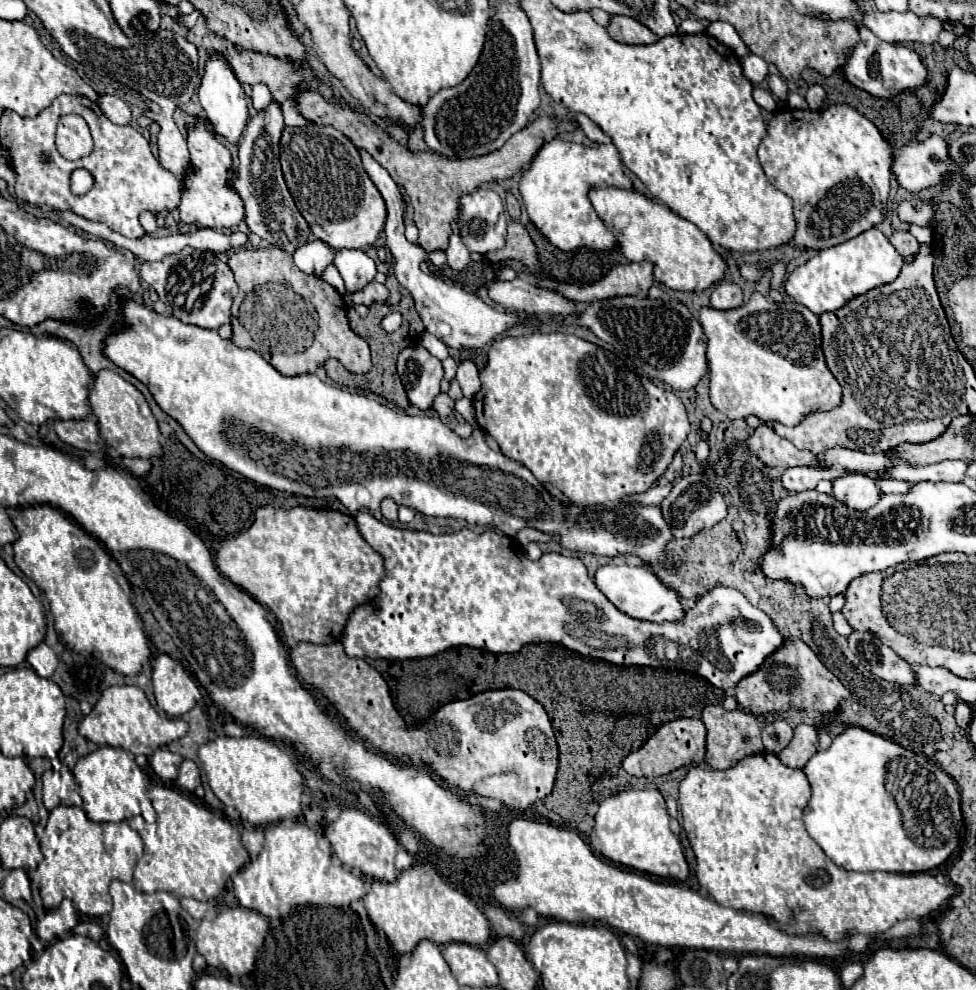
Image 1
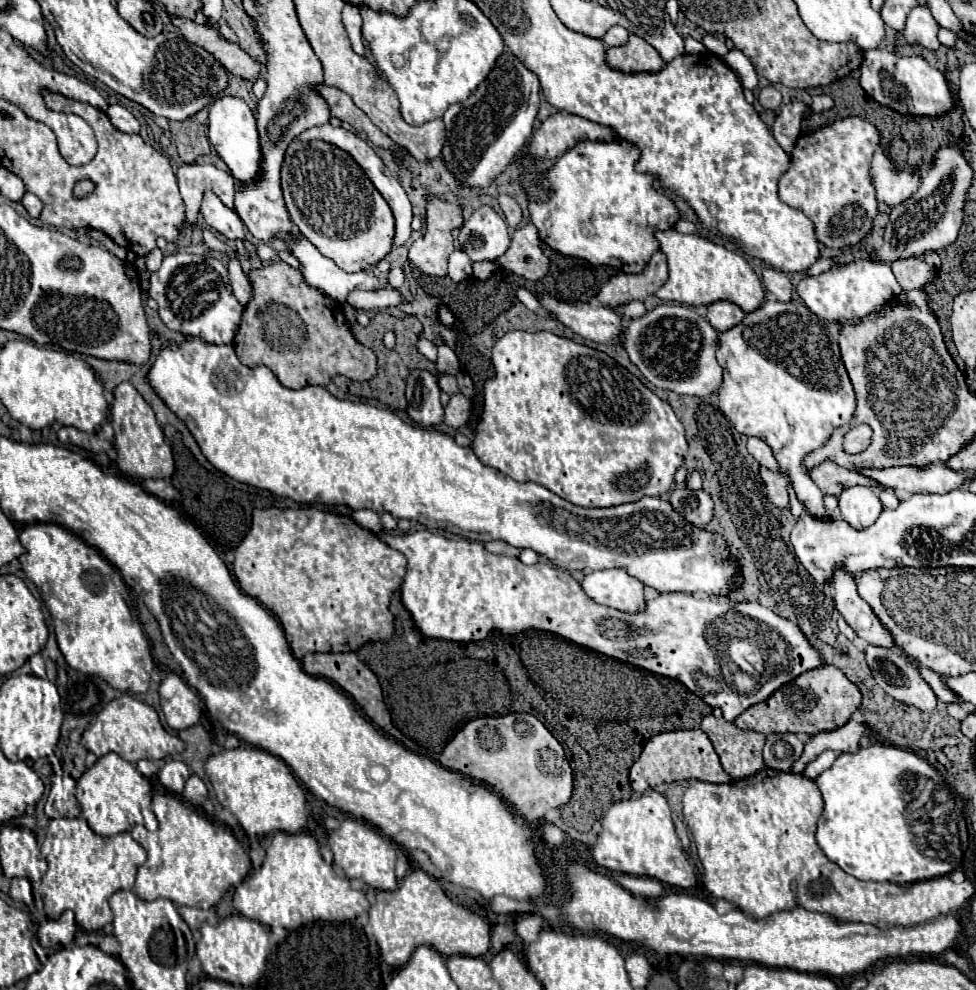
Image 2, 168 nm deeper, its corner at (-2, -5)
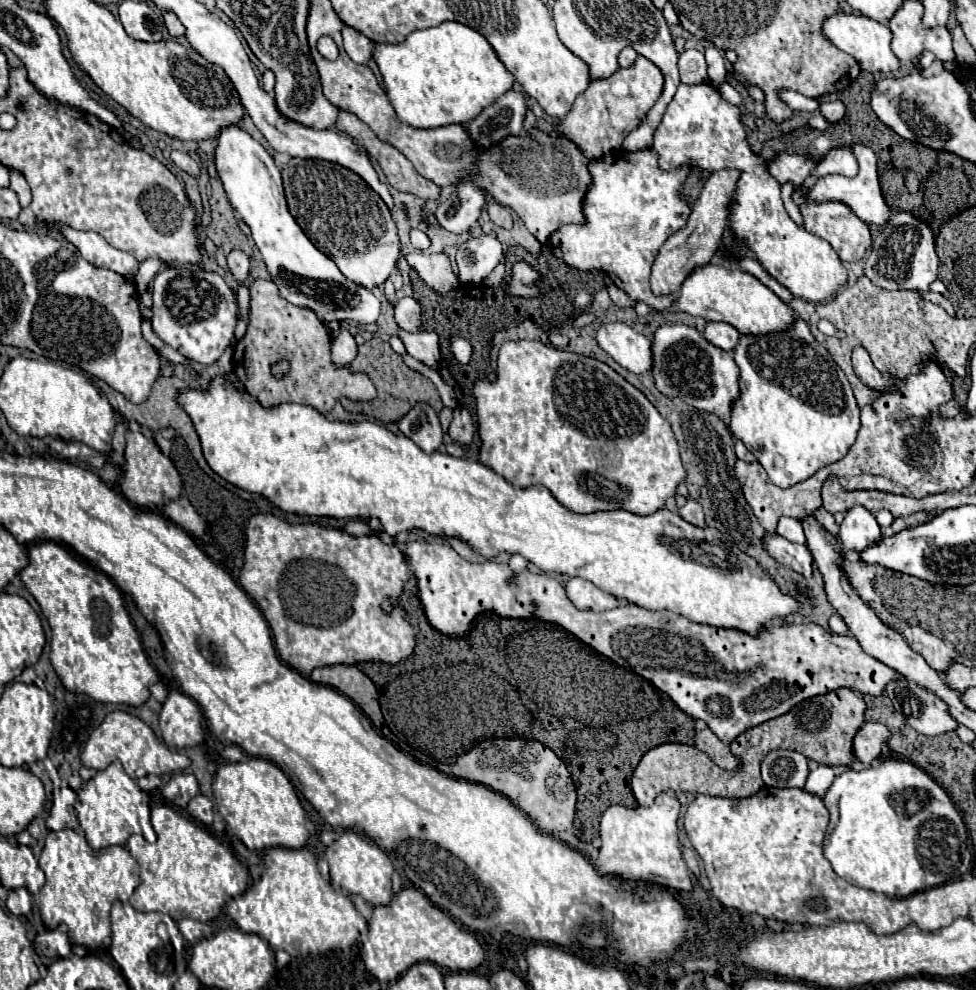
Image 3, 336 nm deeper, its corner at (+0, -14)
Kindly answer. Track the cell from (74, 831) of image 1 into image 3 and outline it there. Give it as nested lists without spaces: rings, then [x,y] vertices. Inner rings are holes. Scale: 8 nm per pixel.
[[[60,830],[60,832],[48,832],[44,850],[40,854],[40,868],[46,874],[46,884],[34,901],[39,906],[42,920],[48,928],[56,928],[58,924],[68,924],[68,936],[76,944],[86,944],[88,948],[98,948],[104,938],[110,936],[110,906],[116,900],[128,900],[134,888],[140,882],[140,866],[130,856],[130,852],[124,846],[108,846],[102,850],[94,850],[88,846],[84,834],[76,830]]]

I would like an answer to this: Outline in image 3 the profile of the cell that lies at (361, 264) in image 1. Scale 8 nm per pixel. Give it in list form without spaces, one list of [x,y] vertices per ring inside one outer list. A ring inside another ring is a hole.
[[[226,126],[216,138],[214,162],[230,204],[250,226],[252,238],[266,262],[272,282],[288,302],[314,310],[324,322],[376,322],[380,300],[368,288],[350,284],[340,274],[338,266],[306,238],[288,212],[280,170],[258,140],[240,126]]]

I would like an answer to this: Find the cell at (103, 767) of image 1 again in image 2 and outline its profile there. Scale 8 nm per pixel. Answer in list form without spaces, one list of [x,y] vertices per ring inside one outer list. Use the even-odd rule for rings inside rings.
[[[108,753],[96,761],[92,769],[77,780],[76,798],[82,807],[82,817],[88,821],[96,835],[116,835],[130,831],[135,825],[142,825],[148,831],[158,829],[156,815],[152,813],[152,786],[138,769],[124,761],[118,753]]]

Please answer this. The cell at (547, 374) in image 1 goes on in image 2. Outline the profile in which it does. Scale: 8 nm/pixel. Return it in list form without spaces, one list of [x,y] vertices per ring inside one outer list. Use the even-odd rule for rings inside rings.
[[[510,331],[504,337],[500,337],[494,347],[492,347],[492,363],[496,369],[494,379],[488,379],[484,383],[484,411],[478,423],[476,439],[472,443],[472,449],[476,457],[488,465],[498,469],[500,473],[516,479],[516,481],[540,481],[546,489],[552,489],[552,493],[564,497],[566,501],[572,501],[574,505],[580,507],[612,507],[612,505],[622,505],[628,501],[638,501],[646,495],[664,495],[672,489],[674,485],[674,473],[676,469],[684,463],[684,455],[688,453],[688,443],[684,437],[684,425],[672,411],[668,403],[664,403],[660,397],[656,397],[638,377],[634,377],[628,369],[618,365],[610,355],[574,343],[566,337],[558,337],[550,331]]]

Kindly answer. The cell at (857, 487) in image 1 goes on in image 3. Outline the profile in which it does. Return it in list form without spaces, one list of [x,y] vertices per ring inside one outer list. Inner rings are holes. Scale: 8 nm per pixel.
[[[852,506],[850,510],[846,510],[838,536],[846,550],[856,550],[856,552],[864,550],[870,544],[876,544],[882,538],[874,514],[864,506]]]

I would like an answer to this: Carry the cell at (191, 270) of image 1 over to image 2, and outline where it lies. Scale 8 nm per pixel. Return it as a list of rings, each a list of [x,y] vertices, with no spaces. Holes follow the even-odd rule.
[[[184,251],[164,257],[160,269],[150,277],[150,297],[156,299],[158,315],[170,331],[198,337],[212,345],[230,345],[234,341],[244,311],[232,293],[228,269],[214,257]]]

